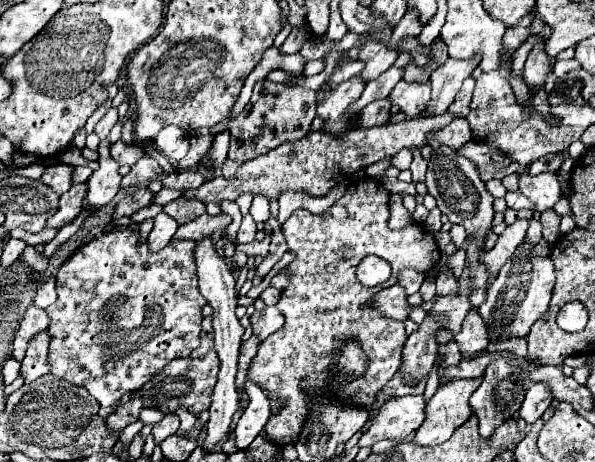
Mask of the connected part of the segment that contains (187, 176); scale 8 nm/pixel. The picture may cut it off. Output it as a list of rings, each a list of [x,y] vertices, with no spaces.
[[[181,170],[177,174],[165,176],[163,180],[163,188],[173,188],[173,190],[187,190],[187,188],[199,188],[205,178],[201,172],[197,170]]]

